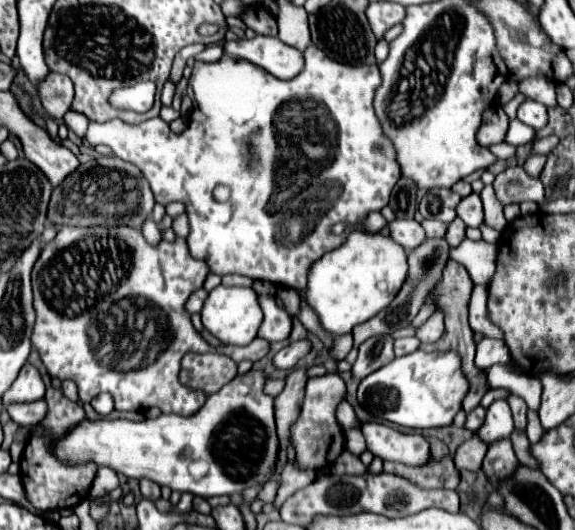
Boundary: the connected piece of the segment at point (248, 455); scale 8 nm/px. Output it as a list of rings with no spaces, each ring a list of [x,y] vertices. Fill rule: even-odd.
[[[249,371],[245,375],[237,375],[233,381],[223,385],[219,391],[211,393],[205,405],[189,417],[175,415],[175,413],[161,413],[155,419],[143,421],[127,421],[127,419],[99,419],[99,421],[83,421],[79,429],[71,429],[73,435],[65,435],[63,441],[59,439],[53,443],[53,451],[59,453],[59,459],[65,463],[83,463],[93,461],[97,465],[111,467],[117,473],[133,479],[151,479],[157,485],[165,485],[169,489],[181,493],[193,493],[199,497],[213,497],[213,495],[233,495],[243,493],[249,487],[261,487],[273,479],[277,461],[279,461],[279,437],[275,433],[275,419],[273,419],[273,397],[261,393],[263,389],[263,373]],[[195,459],[205,459],[209,463],[209,471],[201,479],[193,479],[189,473],[189,463]]]

